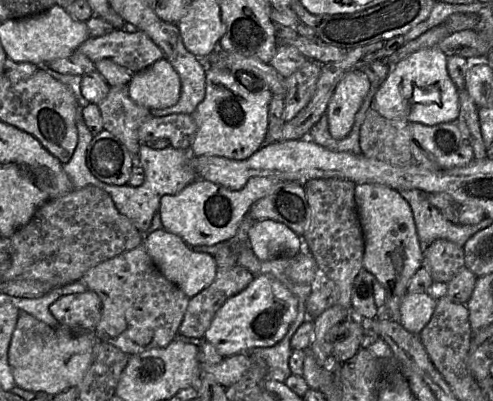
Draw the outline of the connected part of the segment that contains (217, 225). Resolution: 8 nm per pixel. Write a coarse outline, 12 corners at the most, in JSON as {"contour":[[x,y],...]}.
{"contour":[[197,179],[164,195],[163,229],[190,247],[232,238],[261,198],[285,183],[239,190]]}

